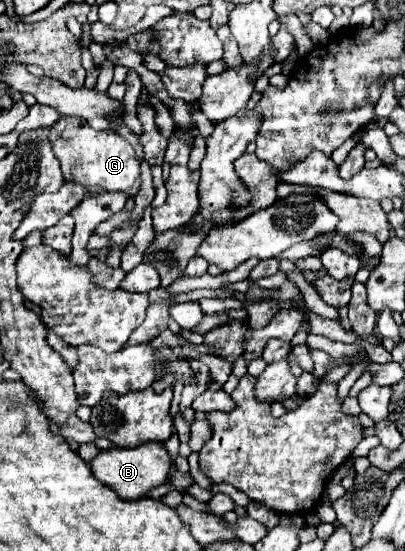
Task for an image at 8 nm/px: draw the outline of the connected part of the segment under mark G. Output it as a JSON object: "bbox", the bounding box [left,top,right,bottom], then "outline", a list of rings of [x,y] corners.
{"bbox":[55,122,141,198],"outline":[[[65,122],[59,126],[65,132],[59,132],[55,138],[55,156],[61,162],[65,182],[75,182],[85,188],[97,186],[103,192],[123,192],[127,198],[137,196],[141,178],[139,178],[139,160],[135,156],[133,146],[123,140],[117,132],[111,130],[93,130],[89,124],[83,126],[67,126]]]}

